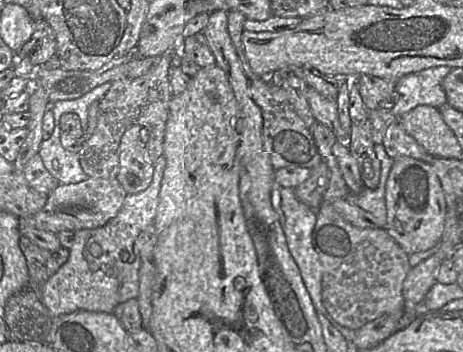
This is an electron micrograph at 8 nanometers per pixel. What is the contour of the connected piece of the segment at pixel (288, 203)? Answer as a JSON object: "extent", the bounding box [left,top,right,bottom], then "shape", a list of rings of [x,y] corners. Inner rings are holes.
{"extent":[279,187,329,317],"shape":[[[279,187],[279,196],[281,197],[280,207],[282,212],[280,222],[286,237],[288,249],[300,270],[301,277],[317,314],[321,314],[324,317],[329,316],[321,301],[323,267],[312,242],[312,233],[317,220],[316,211],[299,201],[293,188]]]}

